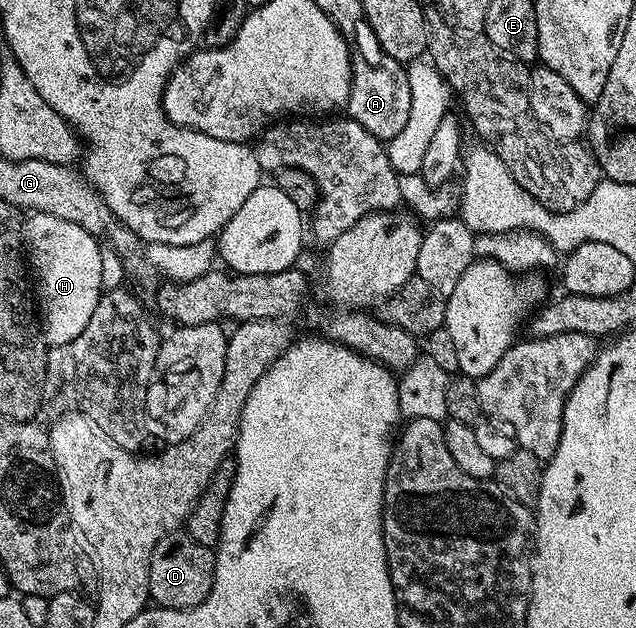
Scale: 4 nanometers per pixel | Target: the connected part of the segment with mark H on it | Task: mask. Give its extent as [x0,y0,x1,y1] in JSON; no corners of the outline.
[22,213,104,347]

